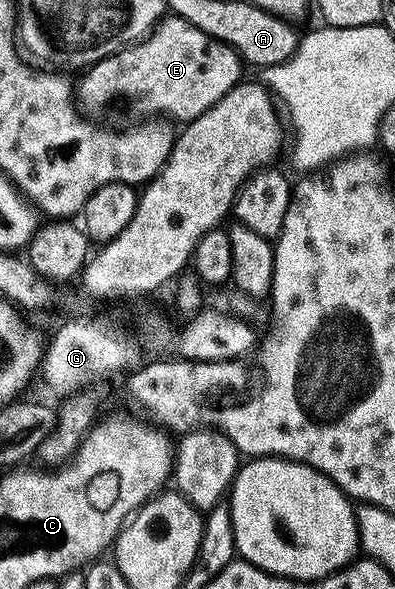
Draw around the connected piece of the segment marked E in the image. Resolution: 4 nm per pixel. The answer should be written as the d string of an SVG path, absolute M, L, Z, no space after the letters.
M165 17L140 43L124 47L117 54L108 55L106 59L100 59L88 68L80 76L81 84L76 84L75 95L79 100L81 114L98 125L124 129L130 125L144 123L150 117L168 117L184 125L214 107L232 87L242 82L241 67L243 68L241 56L226 43L195 29L195 25L187 21Z

